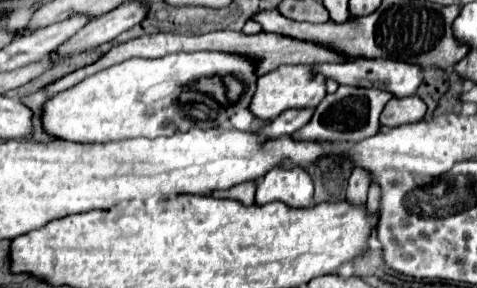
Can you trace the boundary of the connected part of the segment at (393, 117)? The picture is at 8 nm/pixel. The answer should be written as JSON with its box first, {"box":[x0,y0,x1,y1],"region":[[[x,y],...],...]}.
{"box":[380,96,426,128],"region":[[[418,96],[392,98],[382,110],[380,124],[386,128],[394,128],[394,126],[418,122],[424,118],[424,114],[426,114],[426,104]]]}

